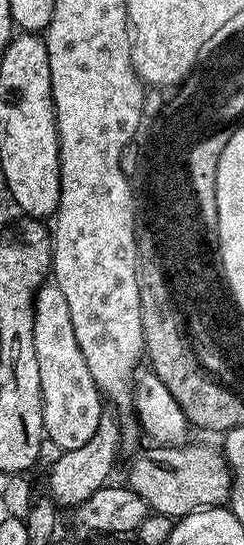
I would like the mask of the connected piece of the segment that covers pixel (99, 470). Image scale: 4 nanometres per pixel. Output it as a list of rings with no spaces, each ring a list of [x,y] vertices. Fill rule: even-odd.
[[[102,406],[99,425],[95,429],[91,441],[79,445],[79,449],[61,451],[58,454],[58,459],[54,461],[53,468],[49,471],[50,493],[48,492],[48,494],[54,504],[72,509],[83,501],[87,501],[87,497],[91,497],[91,493],[95,493],[110,482],[109,474],[112,473],[113,466],[117,463],[117,450],[121,447],[121,423],[117,420],[117,414],[119,411],[116,406]]]

